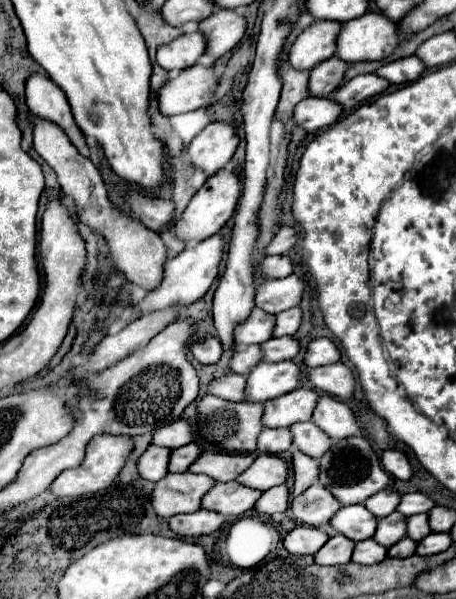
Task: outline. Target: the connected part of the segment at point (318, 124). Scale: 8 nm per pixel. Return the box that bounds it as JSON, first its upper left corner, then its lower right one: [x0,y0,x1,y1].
[293,97,343,131]

